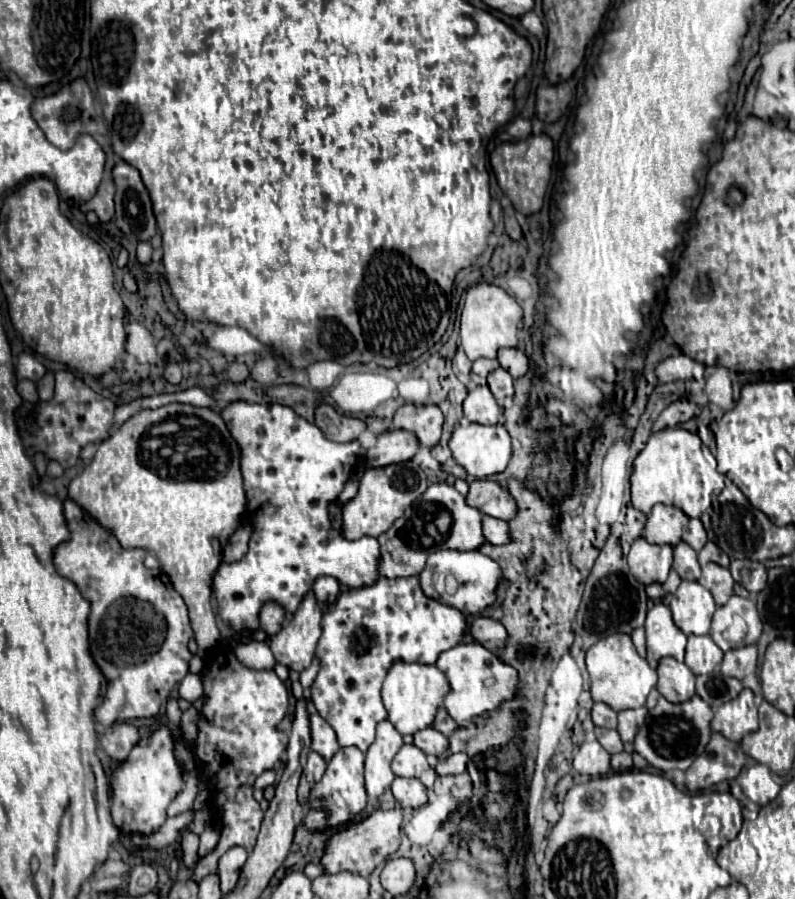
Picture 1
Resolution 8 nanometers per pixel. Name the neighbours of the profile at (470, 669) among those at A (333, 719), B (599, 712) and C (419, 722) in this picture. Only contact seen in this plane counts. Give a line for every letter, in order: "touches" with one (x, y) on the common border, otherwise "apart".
A: touches (447, 649)
B: apart
C: touches (446, 679)

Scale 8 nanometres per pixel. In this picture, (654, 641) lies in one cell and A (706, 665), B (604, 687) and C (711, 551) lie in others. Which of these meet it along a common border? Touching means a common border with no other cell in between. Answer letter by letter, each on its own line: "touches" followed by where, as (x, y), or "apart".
A: touches (685, 648)
B: touches (649, 665)
C: apart

